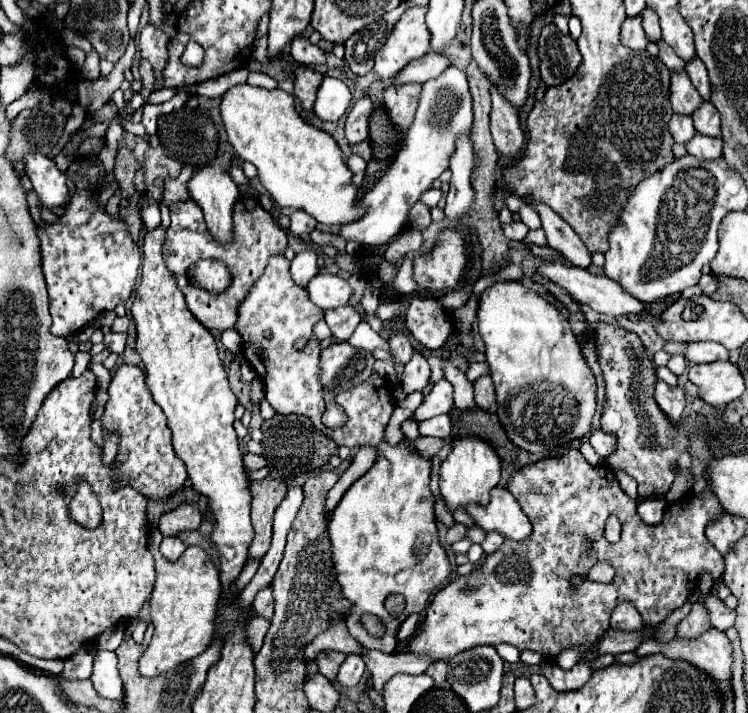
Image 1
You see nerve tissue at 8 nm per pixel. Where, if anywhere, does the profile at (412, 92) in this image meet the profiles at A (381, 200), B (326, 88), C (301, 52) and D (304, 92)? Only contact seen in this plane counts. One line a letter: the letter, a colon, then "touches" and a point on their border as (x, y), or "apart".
A: touches (416, 108)
B: apart
C: apart
D: apart

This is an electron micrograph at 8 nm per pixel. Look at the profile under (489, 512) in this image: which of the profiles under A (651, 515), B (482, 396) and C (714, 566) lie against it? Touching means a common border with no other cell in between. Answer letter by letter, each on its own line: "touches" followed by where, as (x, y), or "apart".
A: apart
B: apart
C: touches (524, 513)

